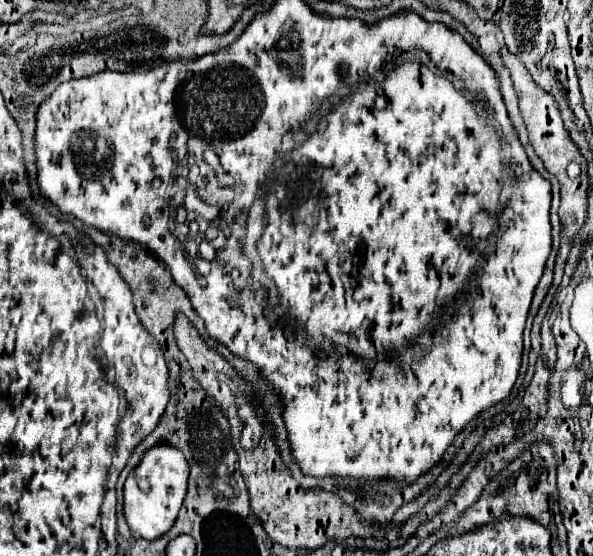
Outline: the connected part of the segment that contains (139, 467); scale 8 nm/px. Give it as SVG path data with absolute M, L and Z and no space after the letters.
M158 444L146 450L142 460L136 464L136 468L128 474L124 482L124 518L130 532L144 540L156 540L166 534L180 512L186 484L188 462L184 460L180 450L168 444Z

